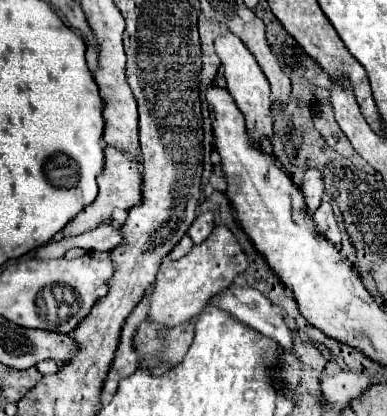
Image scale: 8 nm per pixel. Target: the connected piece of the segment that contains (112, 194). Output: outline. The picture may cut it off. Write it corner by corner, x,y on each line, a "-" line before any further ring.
104,146
104,154
106,154
106,164
104,164
104,176
98,180
98,186
100,186
100,194
96,198
94,204
86,206
64,230
62,234
58,236
58,240
62,238
70,238
70,236
80,236
88,230
94,230
98,228
100,224
104,224
110,216
112,216
112,210
116,206
124,206
124,210
130,210
132,206
136,204
142,204
142,162
128,154
128,152
122,152
114,146

